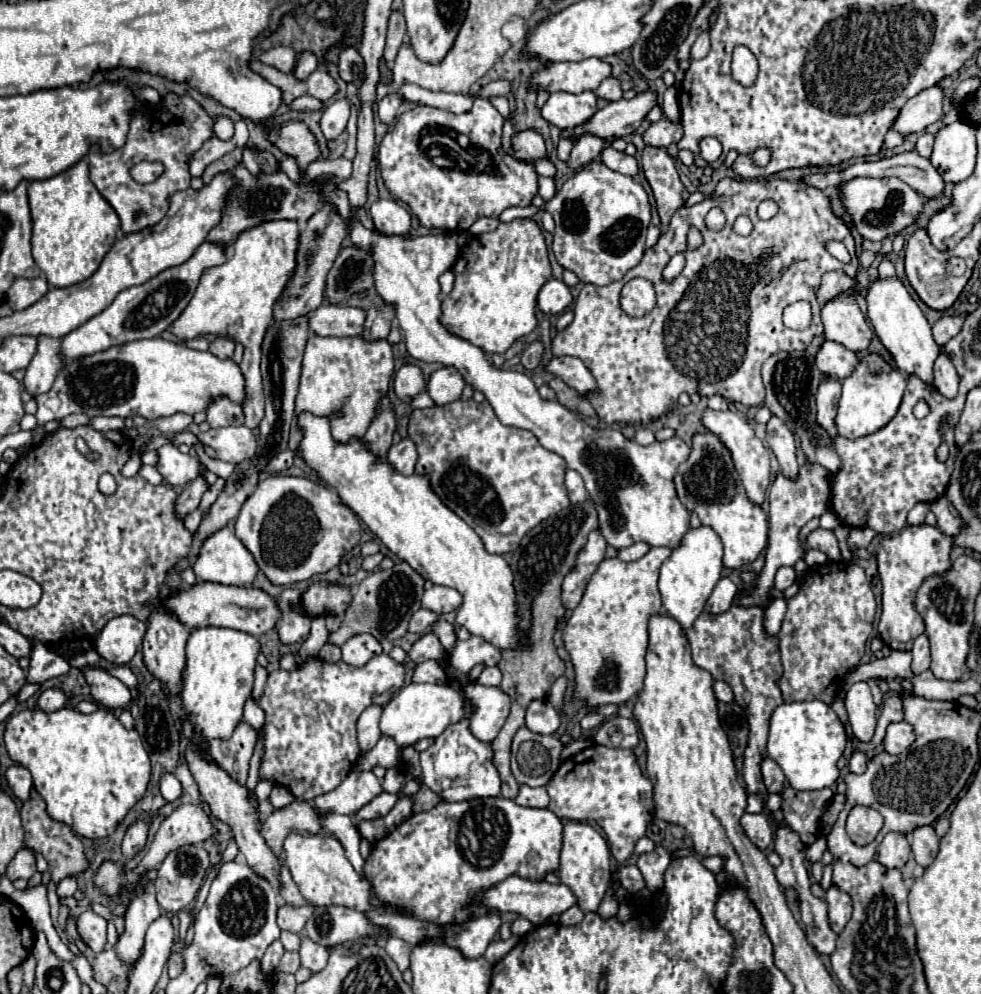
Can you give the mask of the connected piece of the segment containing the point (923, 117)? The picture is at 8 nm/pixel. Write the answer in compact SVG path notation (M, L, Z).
M933 86L919 92L915 98L909 98L891 128L907 138L915 132L923 132L927 126L937 122L941 114L943 114L943 90L939 86Z

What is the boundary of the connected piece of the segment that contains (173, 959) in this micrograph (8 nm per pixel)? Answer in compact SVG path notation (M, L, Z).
M173 952L169 956L167 966L169 966L169 978L177 978L177 974L183 970L183 958L181 958L181 954L179 952Z

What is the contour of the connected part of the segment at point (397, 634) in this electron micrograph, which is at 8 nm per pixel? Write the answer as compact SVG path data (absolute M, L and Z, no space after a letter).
M397 562L389 570L369 574L357 588L351 590L351 604L345 610L339 630L329 634L329 642L341 646L347 638L363 632L373 634L379 640L397 640L405 636L411 614L421 608L423 584L425 580L419 574L415 574L415 570L411 570L411 566L407 566L405 562Z

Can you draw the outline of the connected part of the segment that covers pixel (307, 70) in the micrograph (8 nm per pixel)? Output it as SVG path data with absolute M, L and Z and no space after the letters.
M305 52L305 54L301 56L301 60L297 62L295 74L297 74L297 78L307 78L313 70L317 70L317 66L319 66L319 60L317 60L313 54Z

